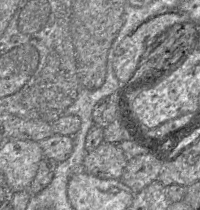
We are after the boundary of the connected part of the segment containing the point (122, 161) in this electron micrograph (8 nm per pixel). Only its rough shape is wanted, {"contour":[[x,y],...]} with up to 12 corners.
{"contour":[[104,141],[86,152],[82,170],[121,179],[128,160],[119,144]]}

